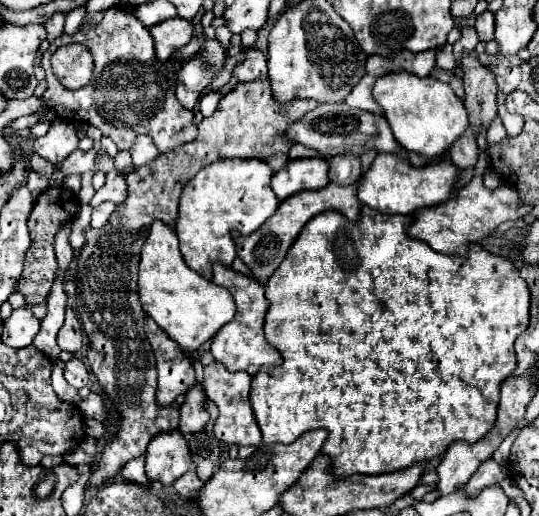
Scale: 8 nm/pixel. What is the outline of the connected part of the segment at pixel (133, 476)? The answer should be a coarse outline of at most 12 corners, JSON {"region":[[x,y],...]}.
{"region":[[144,457],[122,467],[122,477],[130,483],[146,485]]}

